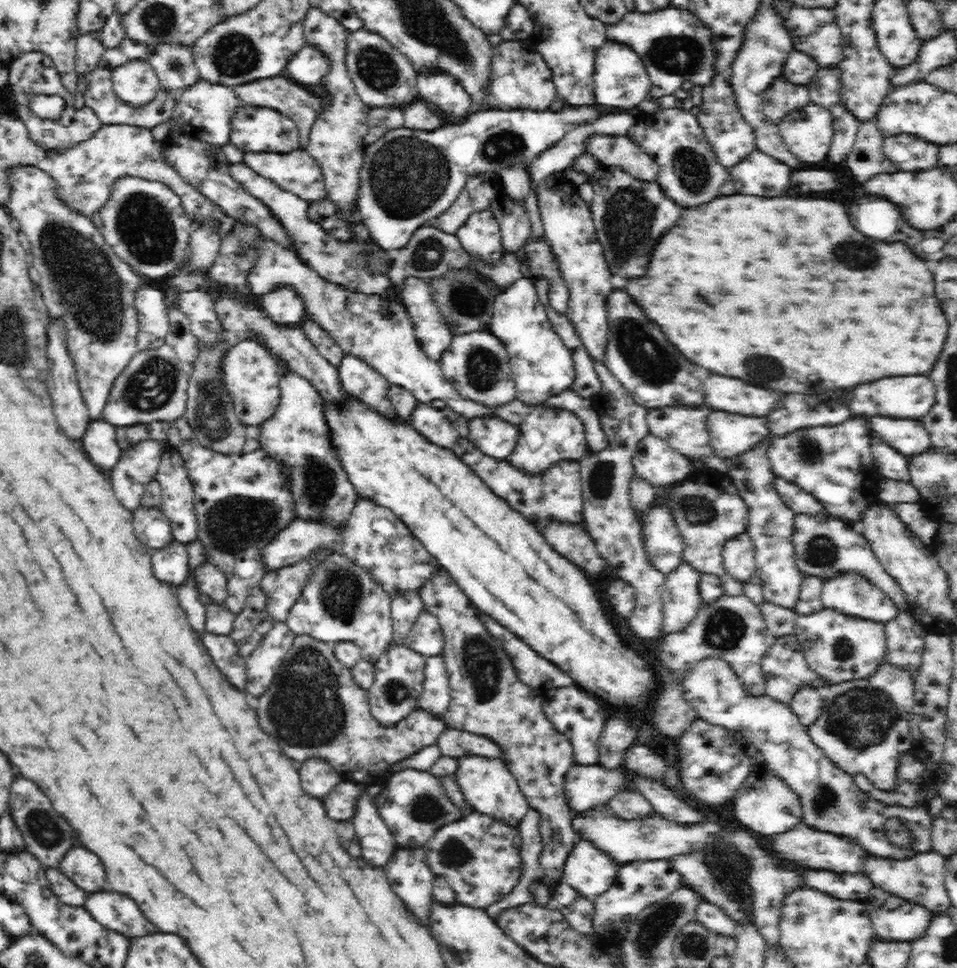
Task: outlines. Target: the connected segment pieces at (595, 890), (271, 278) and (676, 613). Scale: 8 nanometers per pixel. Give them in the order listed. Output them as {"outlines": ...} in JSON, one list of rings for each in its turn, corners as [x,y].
{"outlines":[[[[580,838],[566,857],[560,880],[593,898],[610,888],[618,866],[613,856],[596,846],[591,838]]],[[[266,239],[261,244],[259,253],[257,265],[252,268],[247,278],[251,293],[255,296],[264,294],[274,282],[291,283],[302,295],[308,316],[336,339],[345,354],[351,352],[366,362],[370,362],[390,382],[409,390],[420,403],[430,403],[439,398],[444,400],[454,412],[458,412],[462,418],[496,416],[512,424],[520,424],[520,418],[528,414],[530,405],[517,398],[504,406],[484,406],[458,394],[443,373],[439,361],[428,358],[416,336],[412,315],[403,303],[382,300],[380,295],[349,291],[342,285],[330,282],[304,263],[296,253],[278,246],[270,239]]],[[[682,562],[666,575],[663,584],[663,631],[676,632],[692,622],[704,603],[700,592],[700,570]]]]}

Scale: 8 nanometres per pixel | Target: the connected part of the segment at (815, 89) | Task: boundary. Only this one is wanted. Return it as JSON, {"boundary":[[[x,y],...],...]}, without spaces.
{"boundary":[[[822,66],[807,85],[811,103],[831,107],[840,99],[839,69],[836,66]]]}

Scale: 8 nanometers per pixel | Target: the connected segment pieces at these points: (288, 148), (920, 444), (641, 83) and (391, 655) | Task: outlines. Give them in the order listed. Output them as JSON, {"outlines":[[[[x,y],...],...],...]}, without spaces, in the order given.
{"outlines":[[[[246,104],[235,114],[231,143],[244,152],[288,153],[300,147],[297,124],[290,117],[272,108]]],[[[881,414],[864,416],[870,422],[871,433],[894,446],[908,458],[921,454],[931,446],[931,437],[923,420],[918,418],[892,418]]],[[[608,39],[600,48],[595,60],[595,102],[610,110],[634,111],[636,106],[650,96],[651,80],[643,58],[626,42]]],[[[394,641],[374,661],[375,675],[368,691],[372,714],[380,722],[398,722],[419,709],[419,696],[423,691],[425,681],[425,656],[412,650],[407,644]]]]}

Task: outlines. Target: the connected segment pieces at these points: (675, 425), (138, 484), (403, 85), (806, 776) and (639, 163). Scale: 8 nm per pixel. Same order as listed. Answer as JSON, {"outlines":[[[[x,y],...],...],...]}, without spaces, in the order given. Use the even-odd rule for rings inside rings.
{"outlines":[[[[678,405],[678,408],[668,406],[668,408],[658,408],[658,410],[649,409],[647,412],[649,432],[666,440],[672,449],[676,449],[690,460],[704,463],[706,468],[709,467],[726,474],[734,466],[734,460],[730,457],[724,457],[724,455],[718,455],[716,446],[712,446],[712,434],[708,428],[706,410],[710,410],[710,408],[704,406],[692,410],[692,408],[684,408],[684,405]]],[[[140,442],[136,446],[124,450],[123,457],[112,468],[112,486],[126,508],[141,506],[145,487],[155,474],[163,456],[165,444],[158,442]]],[[[364,28],[348,33],[345,65],[360,100],[369,108],[398,106],[419,98],[418,74],[408,57],[376,31]]],[[[707,658],[698,662],[683,682],[687,698],[696,704],[704,721],[725,726],[742,733],[747,741],[756,746],[764,763],[796,793],[800,803],[802,822],[822,833],[850,837],[872,856],[891,859],[907,859],[932,851],[932,811],[928,803],[918,802],[912,806],[902,802],[882,802],[869,798],[854,782],[852,775],[832,762],[805,732],[806,726],[797,720],[786,703],[775,701],[768,695],[748,697],[740,686],[740,679],[732,672],[726,661]],[[898,816],[909,822],[917,836],[915,848],[896,847],[886,836],[888,818]]],[[[595,133],[586,140],[585,150],[600,164],[619,166],[638,178],[656,179],[659,175],[658,163],[652,155],[627,133]]]]}

